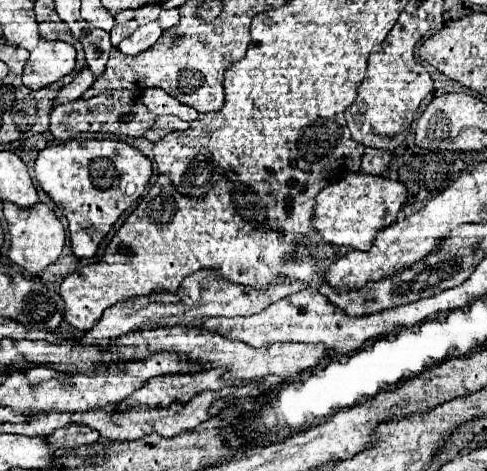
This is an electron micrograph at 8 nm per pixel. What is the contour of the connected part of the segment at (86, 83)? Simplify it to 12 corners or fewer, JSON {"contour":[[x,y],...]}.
{"contour":[[89,67],[65,85],[55,105],[77,101],[95,81]]}

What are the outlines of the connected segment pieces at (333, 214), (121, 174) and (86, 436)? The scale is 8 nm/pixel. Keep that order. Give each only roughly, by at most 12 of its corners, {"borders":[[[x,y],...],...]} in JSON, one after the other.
{"borders":[[[345,175],[317,195],[325,243],[369,251],[405,199],[401,181]],[[125,141],[39,151],[35,179],[95,257],[151,161]],[[89,427],[57,429],[47,443],[57,449],[91,445],[99,441]]]}

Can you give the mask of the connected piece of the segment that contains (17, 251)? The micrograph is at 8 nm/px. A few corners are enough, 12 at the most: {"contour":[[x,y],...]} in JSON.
{"contour":[[41,201],[3,213],[13,263],[39,273],[59,259],[65,229]]}

